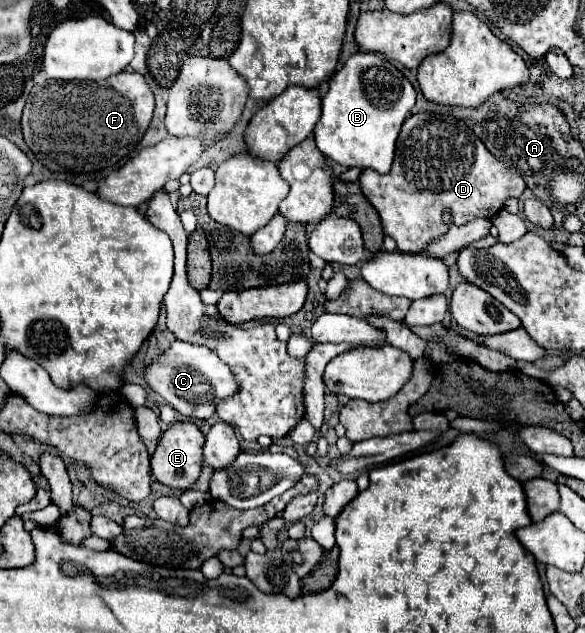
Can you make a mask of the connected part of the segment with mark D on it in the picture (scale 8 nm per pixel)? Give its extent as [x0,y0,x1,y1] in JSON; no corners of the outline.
[359,113,527,253]

